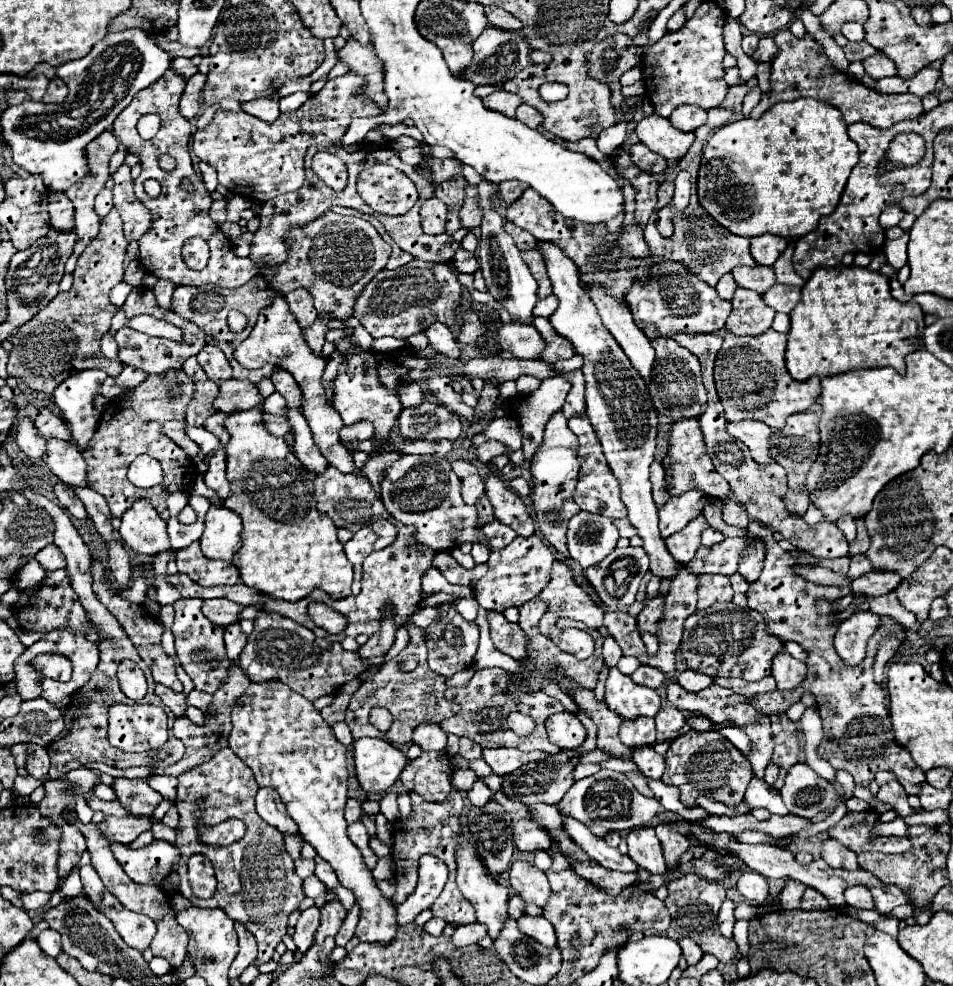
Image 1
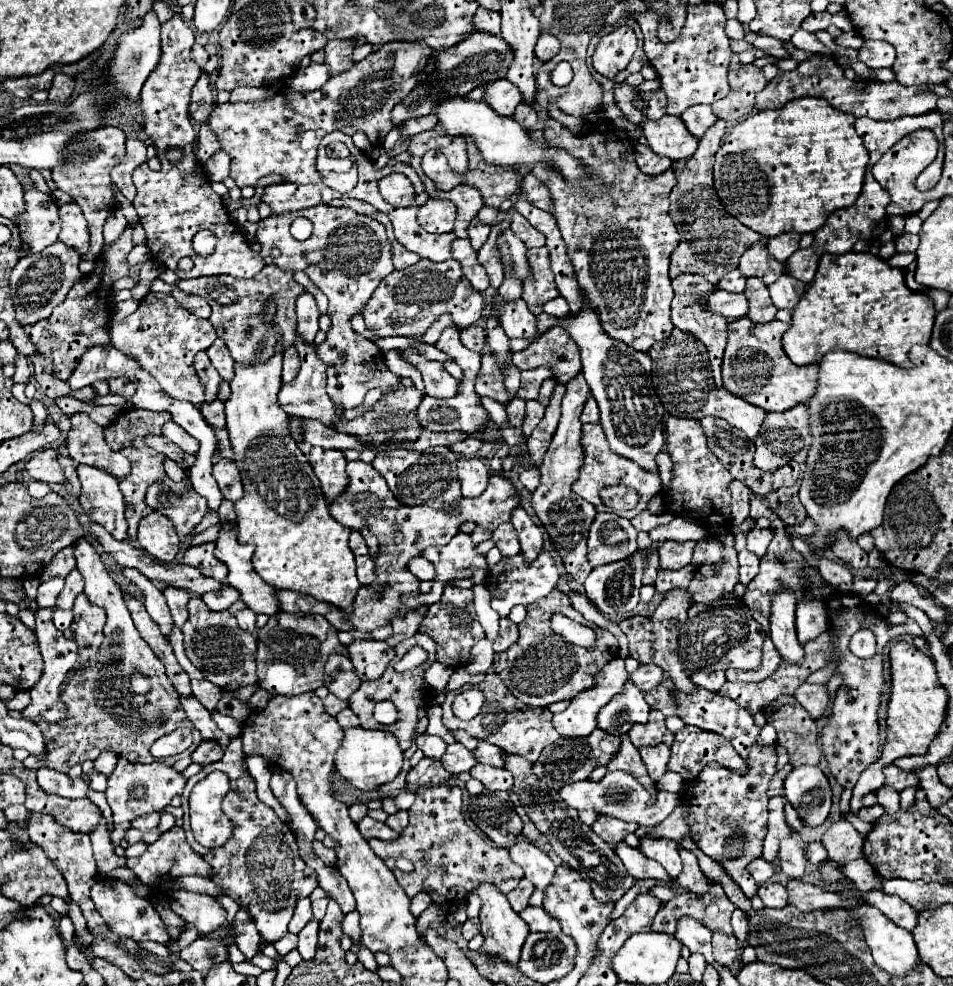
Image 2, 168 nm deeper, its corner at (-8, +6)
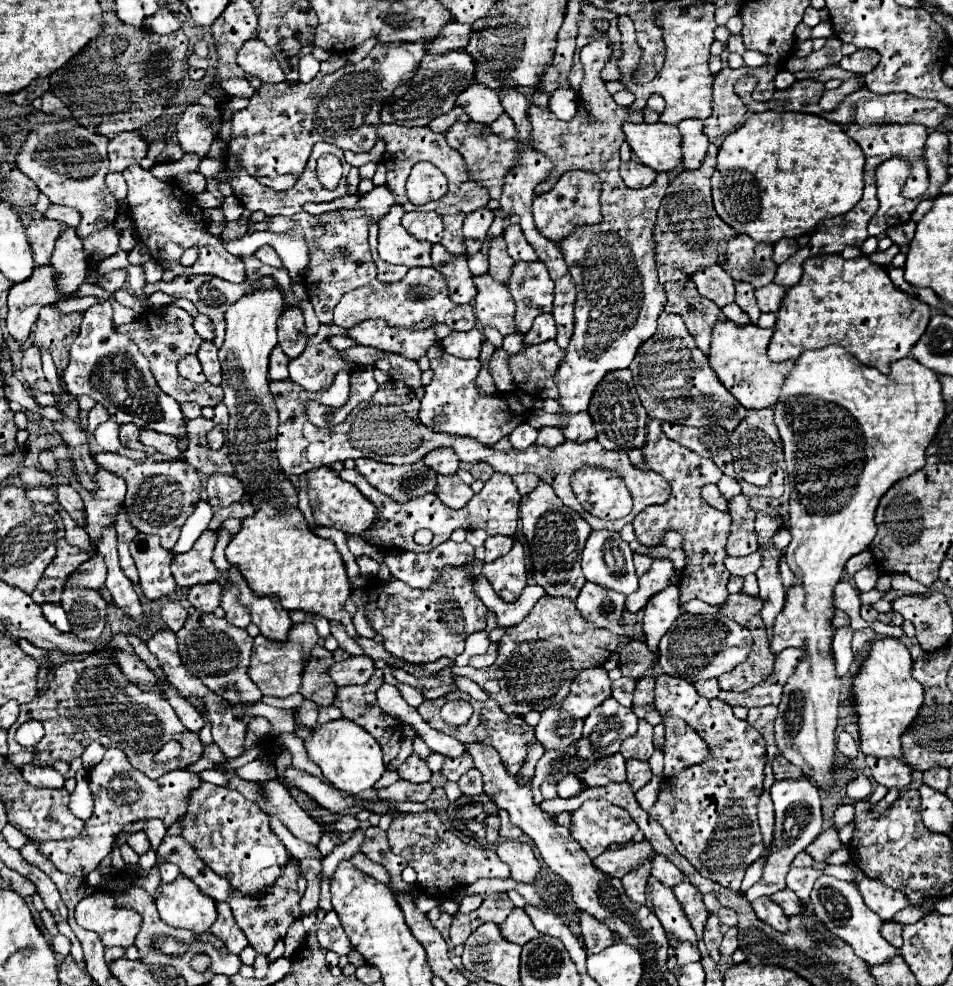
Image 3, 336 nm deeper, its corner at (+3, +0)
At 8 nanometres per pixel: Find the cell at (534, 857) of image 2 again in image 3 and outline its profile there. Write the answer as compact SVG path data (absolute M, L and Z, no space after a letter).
M508 840L508 842L498 844L496 854L510 866L510 874L516 882L534 882L536 880L540 872L540 864L530 844Z

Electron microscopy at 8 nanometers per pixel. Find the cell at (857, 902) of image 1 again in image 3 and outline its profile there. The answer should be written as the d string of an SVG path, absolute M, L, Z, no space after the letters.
M884 920L884 924L882 924L882 936L890 942L890 944L894 944L896 948L900 948L902 946L902 924L898 924L898 922L894 922L894 920Z

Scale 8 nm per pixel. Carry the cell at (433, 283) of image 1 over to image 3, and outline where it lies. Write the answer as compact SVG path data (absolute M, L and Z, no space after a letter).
M410 268L408 274L398 282L386 284L372 280L370 284L342 296L334 308L334 324L352 328L364 320L384 320L392 328L410 330L424 330L434 322L444 322L452 330L470 330L474 328L474 308L472 304L454 304L450 300L446 278L440 276L436 268Z

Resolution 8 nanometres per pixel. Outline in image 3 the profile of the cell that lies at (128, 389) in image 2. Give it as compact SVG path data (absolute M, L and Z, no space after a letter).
M96 402L96 406L90 410L88 414L88 432L94 432L98 424L106 422L110 418L110 414L104 410L104 406L100 402Z

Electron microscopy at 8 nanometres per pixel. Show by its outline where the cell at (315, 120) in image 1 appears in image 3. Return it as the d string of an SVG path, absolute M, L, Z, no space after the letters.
M378 44L358 64L346 64L344 68L340 68L332 74L318 74L308 84L294 84L294 86L290 86L286 82L262 84L250 98L250 104L244 110L234 112L230 118L232 136L228 140L228 160L234 160L236 168L232 168L230 162L226 162L224 170L220 174L220 182L230 184L232 174L236 170L246 170L250 176L276 178L276 176L292 174L298 178L306 168L308 156L316 142L332 142L334 146L338 146L342 150L352 150L352 152L372 150L372 146L378 140L378 126L382 124L380 110L382 110L386 98L390 96L390 92L394 92L394 86L390 86L380 74L380 58L386 54L386 50L388 50L386 44L384 46Z

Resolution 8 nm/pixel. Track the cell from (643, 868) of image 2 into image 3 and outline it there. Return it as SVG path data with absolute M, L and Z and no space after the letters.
M648 878L648 892L650 892L652 908L660 918L666 934L674 936L678 942L690 942L692 946L698 946L696 932L686 920L686 914L682 912L682 906L678 904L672 888L662 886L656 878Z

